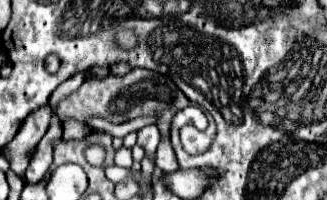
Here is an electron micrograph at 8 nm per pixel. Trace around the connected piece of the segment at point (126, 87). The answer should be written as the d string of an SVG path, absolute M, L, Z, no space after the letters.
M135 68L127 72L125 76L107 76L103 80L83 82L77 92L73 92L65 102L57 106L57 116L59 118L75 116L81 122L85 122L89 116L101 116L115 124L121 124L125 120L139 118L139 116L155 116L161 136L169 138L169 130L171 130L169 126L173 116L187 106L193 106L193 102L173 84L173 80L157 72Z

